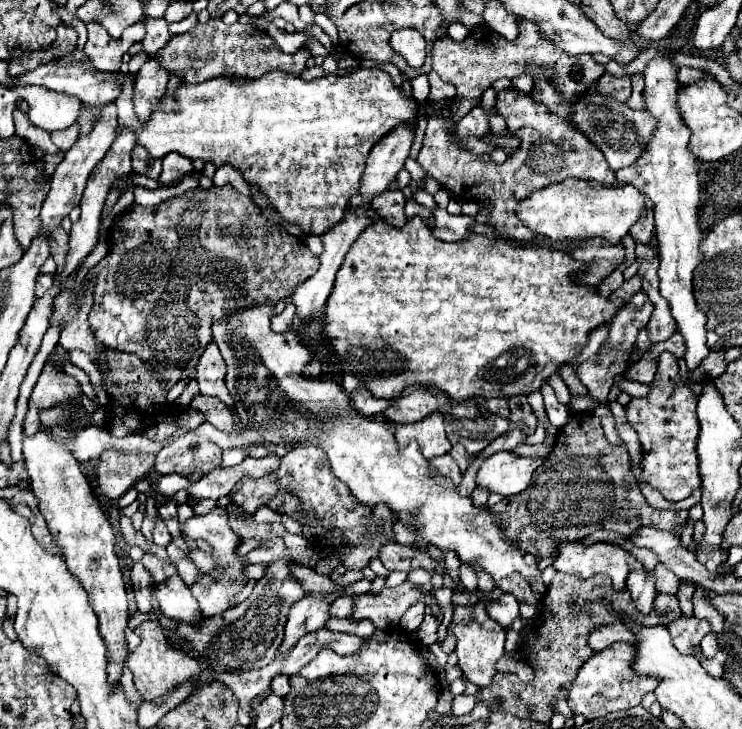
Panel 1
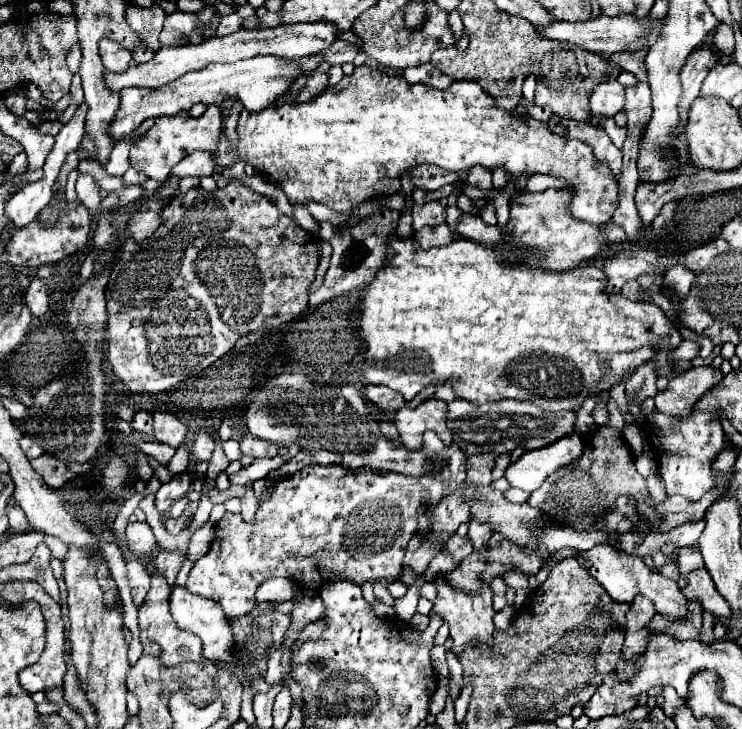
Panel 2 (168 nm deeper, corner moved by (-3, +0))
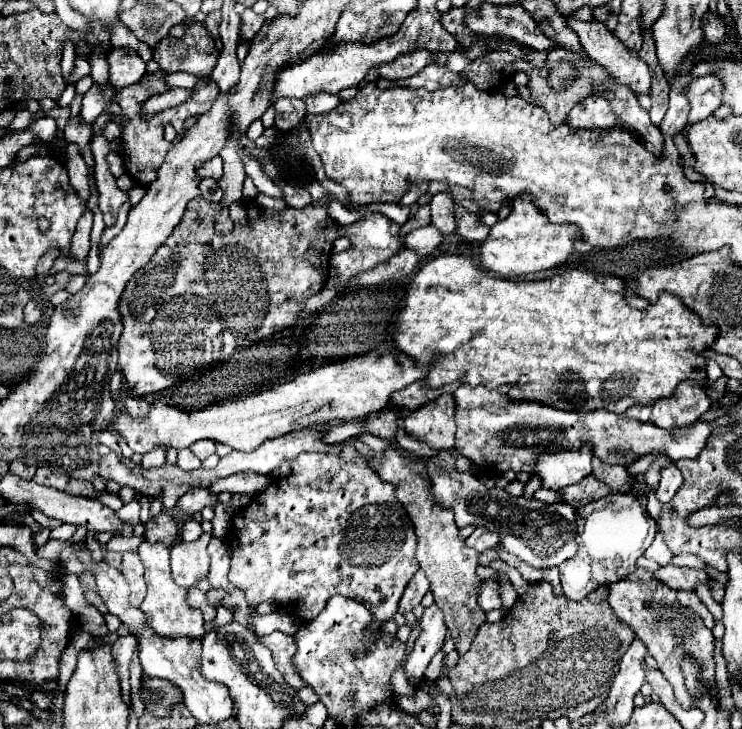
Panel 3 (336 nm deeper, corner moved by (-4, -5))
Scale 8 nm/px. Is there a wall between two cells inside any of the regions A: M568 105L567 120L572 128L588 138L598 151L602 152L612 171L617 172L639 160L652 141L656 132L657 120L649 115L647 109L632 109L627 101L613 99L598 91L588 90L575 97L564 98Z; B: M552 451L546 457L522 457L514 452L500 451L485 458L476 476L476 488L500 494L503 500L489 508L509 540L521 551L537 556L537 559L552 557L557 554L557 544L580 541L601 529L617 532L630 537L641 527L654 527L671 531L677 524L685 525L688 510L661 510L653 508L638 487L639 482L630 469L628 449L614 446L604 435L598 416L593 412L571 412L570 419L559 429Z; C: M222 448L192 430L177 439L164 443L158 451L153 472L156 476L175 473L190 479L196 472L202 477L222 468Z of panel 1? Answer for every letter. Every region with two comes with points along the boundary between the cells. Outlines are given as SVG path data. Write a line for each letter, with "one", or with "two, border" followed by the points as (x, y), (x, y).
A: one
B: two, border (545, 457), (533, 472), (530, 482), (526, 487), (518, 493), (503, 497)
C: one

